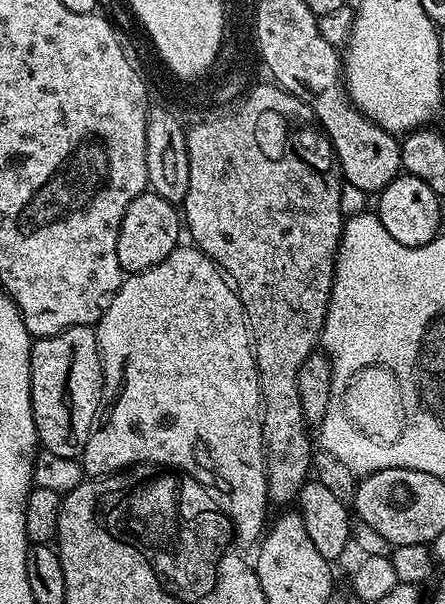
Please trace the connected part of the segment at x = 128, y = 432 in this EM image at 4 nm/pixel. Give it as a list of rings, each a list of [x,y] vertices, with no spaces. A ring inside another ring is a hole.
[[[192,244],[177,246],[162,264],[154,268],[146,268],[137,274],[130,274],[120,283],[114,300],[104,310],[104,315],[94,327],[96,339],[100,345],[100,361],[104,363],[104,380],[109,391],[116,390],[116,399],[108,410],[108,419],[101,421],[95,427],[86,444],[82,455],[82,465],[85,475],[100,480],[103,474],[112,474],[115,470],[124,470],[127,466],[136,466],[139,462],[157,462],[160,466],[177,466],[177,471],[183,472],[187,477],[203,486],[207,486],[213,495],[218,496],[221,510],[232,522],[234,538],[237,543],[244,546],[259,543],[269,521],[268,485],[266,472],[268,463],[264,457],[264,433],[262,432],[262,403],[260,400],[260,373],[256,367],[256,355],[252,348],[252,335],[248,319],[244,317],[244,309],[240,298],[229,279],[225,277],[219,266],[206,257],[203,252]]]

